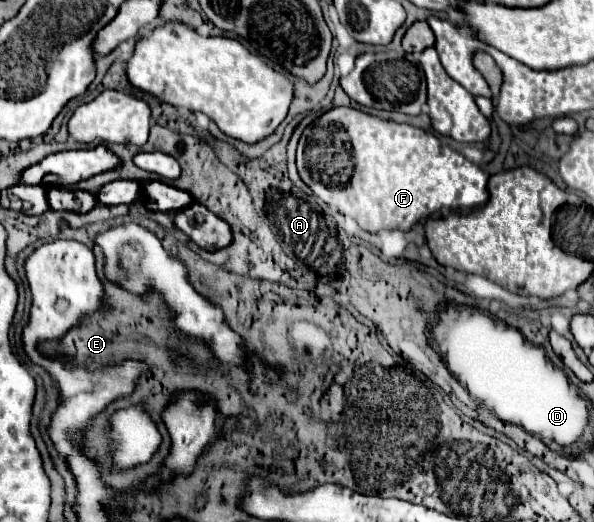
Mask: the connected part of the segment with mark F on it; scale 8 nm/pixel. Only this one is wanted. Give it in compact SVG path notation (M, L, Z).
M334 107L304 129L298 143L296 163L302 181L314 191L314 195L324 203L338 207L340 213L356 219L356 223L368 233L378 233L380 229L410 231L412 225L428 219L440 209L474 209L486 205L490 197L490 175L480 165L474 165L464 155L442 145L432 133L406 123L384 121L350 107Z

